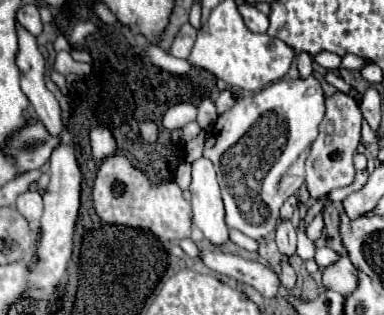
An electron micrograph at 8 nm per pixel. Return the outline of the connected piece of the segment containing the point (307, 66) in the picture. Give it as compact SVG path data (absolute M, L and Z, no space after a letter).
M299 53L299 57L297 57L297 69L299 69L301 77L309 77L311 75L311 63L313 63L313 59L311 59L309 53Z

